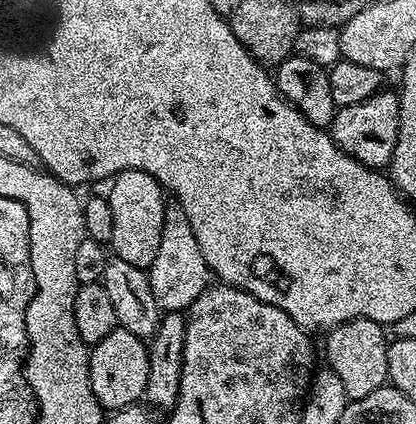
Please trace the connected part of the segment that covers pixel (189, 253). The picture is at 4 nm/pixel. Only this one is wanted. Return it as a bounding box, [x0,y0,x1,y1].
[146,207,214,310]

